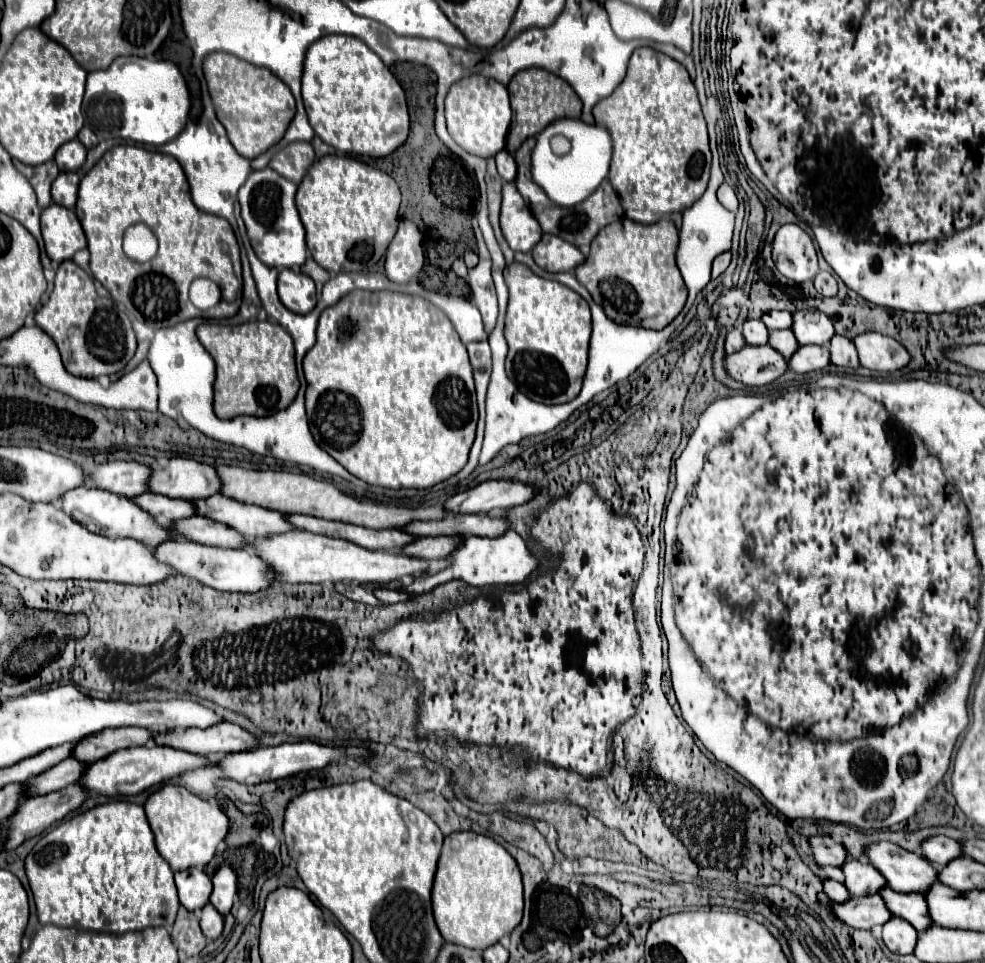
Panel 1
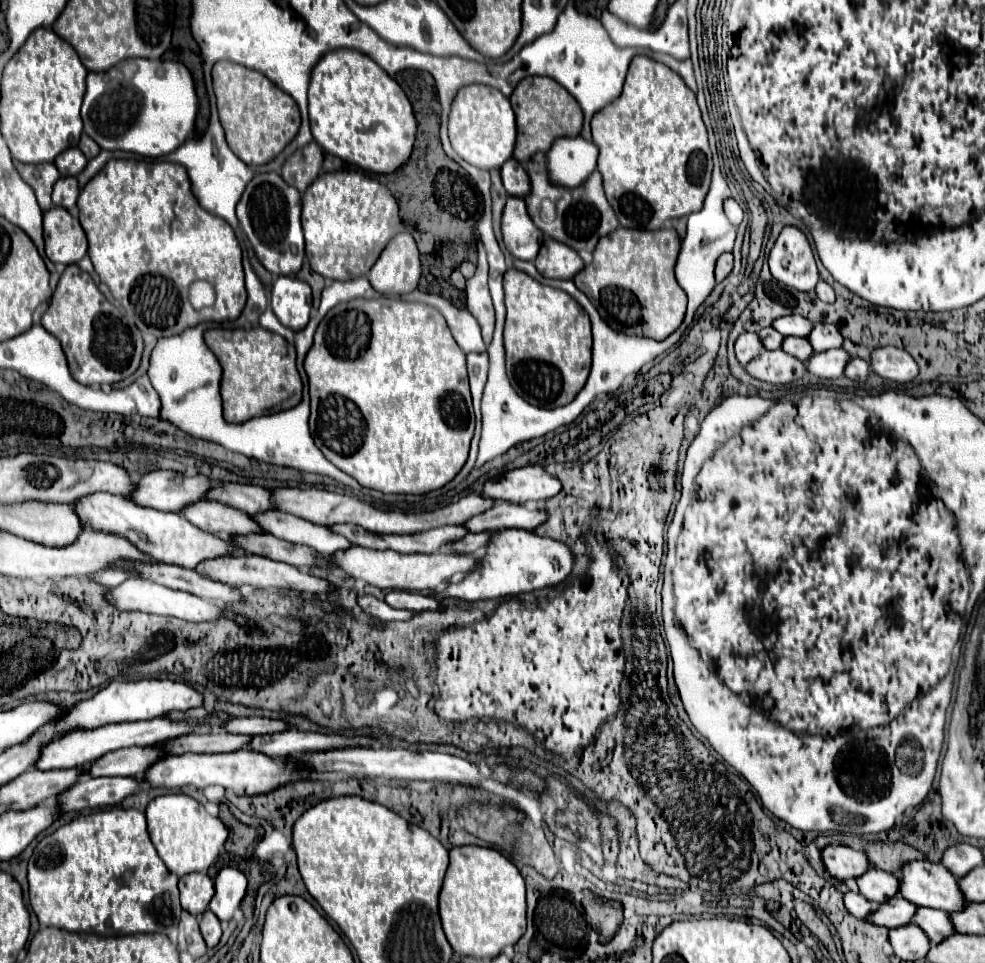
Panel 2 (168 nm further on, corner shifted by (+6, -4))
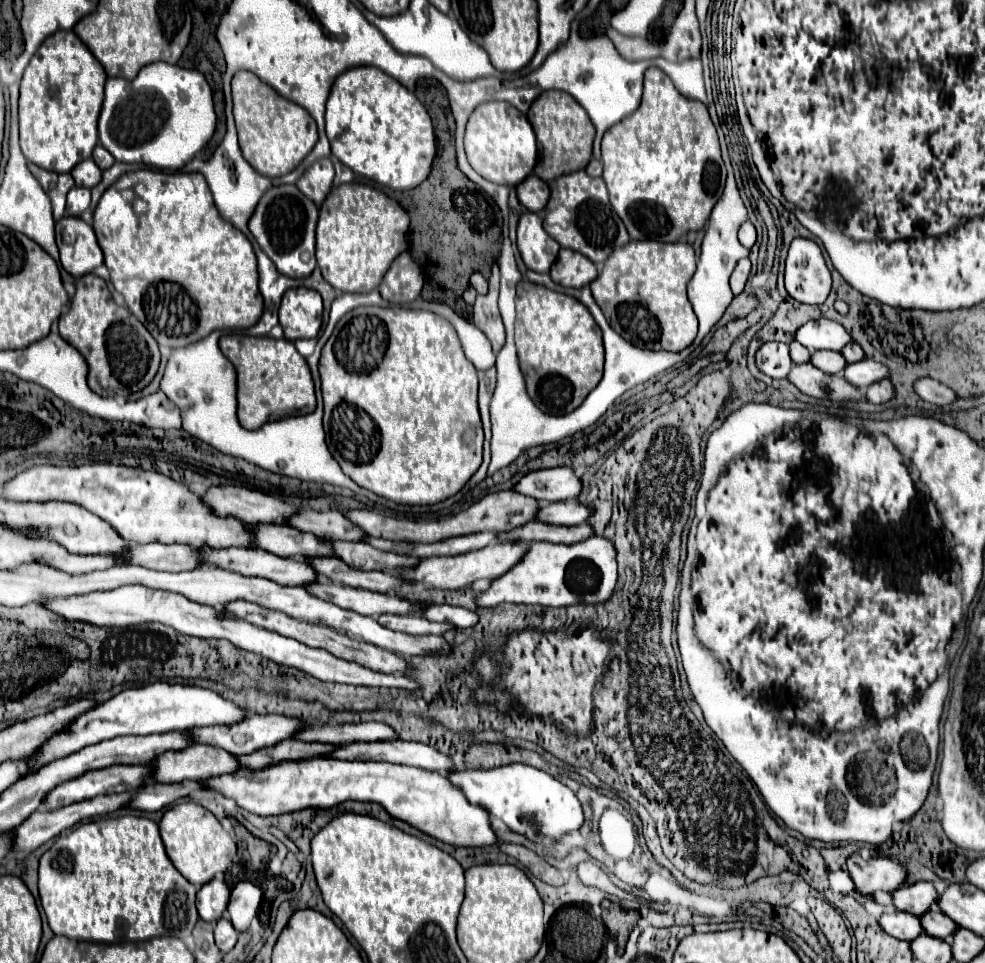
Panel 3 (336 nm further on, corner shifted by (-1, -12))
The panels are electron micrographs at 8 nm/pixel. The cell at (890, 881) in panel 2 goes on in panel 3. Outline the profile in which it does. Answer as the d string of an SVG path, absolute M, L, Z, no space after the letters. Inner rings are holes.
M930 882L904 884L904 886L896 888L896 892L890 892L890 896L892 896L892 904L898 910L904 910L904 912L910 912L916 916L930 910L938 898L938 894Z

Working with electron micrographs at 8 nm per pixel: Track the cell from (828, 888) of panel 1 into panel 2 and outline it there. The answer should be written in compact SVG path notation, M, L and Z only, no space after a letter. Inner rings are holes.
M847 892L843 900L845 900L847 910L849 910L853 916L857 916L857 918L867 918L869 914L873 914L873 912L879 908L879 904L869 902L865 896L861 896L861 894L857 894L857 892Z

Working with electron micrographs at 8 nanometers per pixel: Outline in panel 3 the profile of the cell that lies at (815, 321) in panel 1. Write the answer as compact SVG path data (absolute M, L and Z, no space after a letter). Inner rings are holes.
M856 342L846 344L846 346L840 350L840 354L848 360L848 364L850 364L850 362L858 362L858 360L864 358L864 352L862 352L862 348L860 348Z

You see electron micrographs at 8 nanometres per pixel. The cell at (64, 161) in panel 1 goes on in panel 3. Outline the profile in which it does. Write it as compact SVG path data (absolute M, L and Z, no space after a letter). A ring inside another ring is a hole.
M88 158L88 160L82 160L80 164L76 164L76 168L74 168L70 174L72 174L76 186L92 188L92 186L96 186L96 184L100 182L100 174L102 174L102 170L94 164L92 158Z

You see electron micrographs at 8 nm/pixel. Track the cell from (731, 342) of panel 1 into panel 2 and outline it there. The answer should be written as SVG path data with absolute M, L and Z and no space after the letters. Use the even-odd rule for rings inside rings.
M745 332L737 338L735 342L735 354L737 354L737 360L745 366L753 360L753 356L757 358L761 352L765 350L765 346L761 344L761 338L753 332Z

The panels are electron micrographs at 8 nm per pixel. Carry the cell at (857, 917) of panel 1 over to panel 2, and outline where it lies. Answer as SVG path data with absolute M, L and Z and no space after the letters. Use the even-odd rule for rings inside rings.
M895 896L893 900L889 900L889 904L881 904L879 910L873 912L873 916L869 916L869 922L887 928L899 928L911 924L915 914L917 914L915 904L911 904L903 896Z

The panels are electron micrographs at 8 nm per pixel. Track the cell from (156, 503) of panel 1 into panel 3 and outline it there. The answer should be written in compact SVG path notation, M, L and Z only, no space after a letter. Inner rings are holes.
M246 524L254 532L254 548L268 550L276 556L304 558L304 556L334 556L326 540L314 534L300 532L292 526L280 524Z

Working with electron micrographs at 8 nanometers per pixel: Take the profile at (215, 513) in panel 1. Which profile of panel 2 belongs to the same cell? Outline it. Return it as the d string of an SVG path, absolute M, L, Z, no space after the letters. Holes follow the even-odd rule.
M263 512L261 516L257 516L257 520L261 520L261 528L265 528L267 534L273 534L281 540L289 540L293 544L305 544L309 548L315 548L315 552L333 556L339 550L347 550L353 544L345 538L335 534L331 528L321 526L321 524L313 524L309 520L303 520L299 516L293 514L285 514L285 512Z

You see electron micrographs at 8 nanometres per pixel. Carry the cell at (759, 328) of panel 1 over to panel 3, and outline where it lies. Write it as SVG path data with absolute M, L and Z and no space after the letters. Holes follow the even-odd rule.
M792 340L790 342L790 358L792 358L794 364L802 364L802 362L808 362L810 352L802 344L798 344L796 340Z

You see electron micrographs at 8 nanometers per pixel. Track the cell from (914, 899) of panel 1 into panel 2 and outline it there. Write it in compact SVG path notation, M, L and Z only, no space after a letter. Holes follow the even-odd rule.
M919 908L917 912L917 920L913 920L917 926L921 926L925 930L925 934L929 936L931 944L941 944L945 938L955 934L955 926L949 918L947 912L941 910L931 910L931 908Z

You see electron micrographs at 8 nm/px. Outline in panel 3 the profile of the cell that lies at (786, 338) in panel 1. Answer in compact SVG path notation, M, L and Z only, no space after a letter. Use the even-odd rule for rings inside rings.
M816 350L816 352L812 352L810 362L816 368L820 368L822 372L828 372L828 374L838 374L846 366L846 360L842 358L842 354L832 352L832 350Z

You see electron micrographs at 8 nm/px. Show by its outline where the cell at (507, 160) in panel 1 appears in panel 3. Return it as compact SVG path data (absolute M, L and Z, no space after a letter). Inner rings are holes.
M528 176L528 180L524 180L524 184L520 184L520 188L516 188L518 200L522 206L526 206L532 212L540 212L550 196L550 188L544 180L540 180L538 176Z

